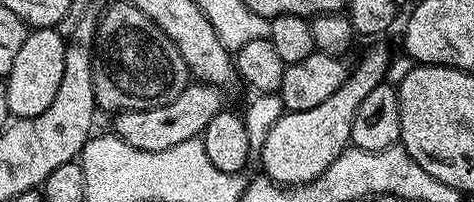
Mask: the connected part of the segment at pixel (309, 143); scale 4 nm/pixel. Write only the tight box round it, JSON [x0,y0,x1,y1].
[258,41,388,185]

